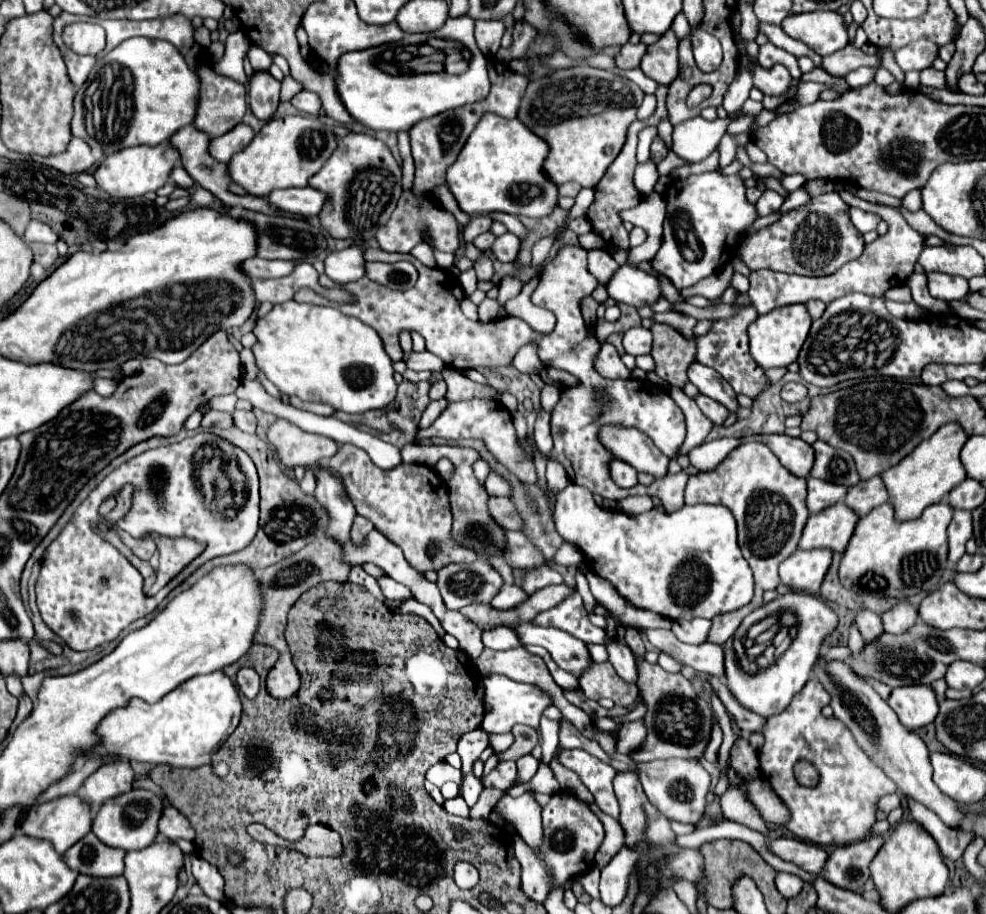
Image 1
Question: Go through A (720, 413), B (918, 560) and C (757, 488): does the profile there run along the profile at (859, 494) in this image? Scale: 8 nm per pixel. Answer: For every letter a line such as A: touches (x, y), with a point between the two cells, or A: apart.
A: apart
B: touches (874, 508)
C: apart

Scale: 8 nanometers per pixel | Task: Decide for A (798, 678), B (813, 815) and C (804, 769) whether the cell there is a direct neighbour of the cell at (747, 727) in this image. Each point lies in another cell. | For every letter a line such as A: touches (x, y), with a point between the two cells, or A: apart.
A: touches (739, 702)
B: touches (765, 725)
C: apart

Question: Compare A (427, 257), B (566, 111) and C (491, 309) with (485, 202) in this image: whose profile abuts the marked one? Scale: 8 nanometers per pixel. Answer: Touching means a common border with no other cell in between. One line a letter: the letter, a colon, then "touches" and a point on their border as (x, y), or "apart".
A: apart
B: touches (547, 149)
C: apart

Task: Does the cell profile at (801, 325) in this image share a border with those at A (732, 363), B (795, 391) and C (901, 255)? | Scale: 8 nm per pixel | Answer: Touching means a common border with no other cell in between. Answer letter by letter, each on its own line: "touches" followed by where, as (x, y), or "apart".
A: touches (749, 345)
B: apart
C: touches (781, 306)

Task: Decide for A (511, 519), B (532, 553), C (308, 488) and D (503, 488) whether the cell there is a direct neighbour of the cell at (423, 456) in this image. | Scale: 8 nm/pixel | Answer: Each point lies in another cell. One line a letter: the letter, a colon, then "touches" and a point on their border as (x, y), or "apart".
A: touches (493, 515)
B: touches (507, 543)
C: apart
D: touches (486, 489)

